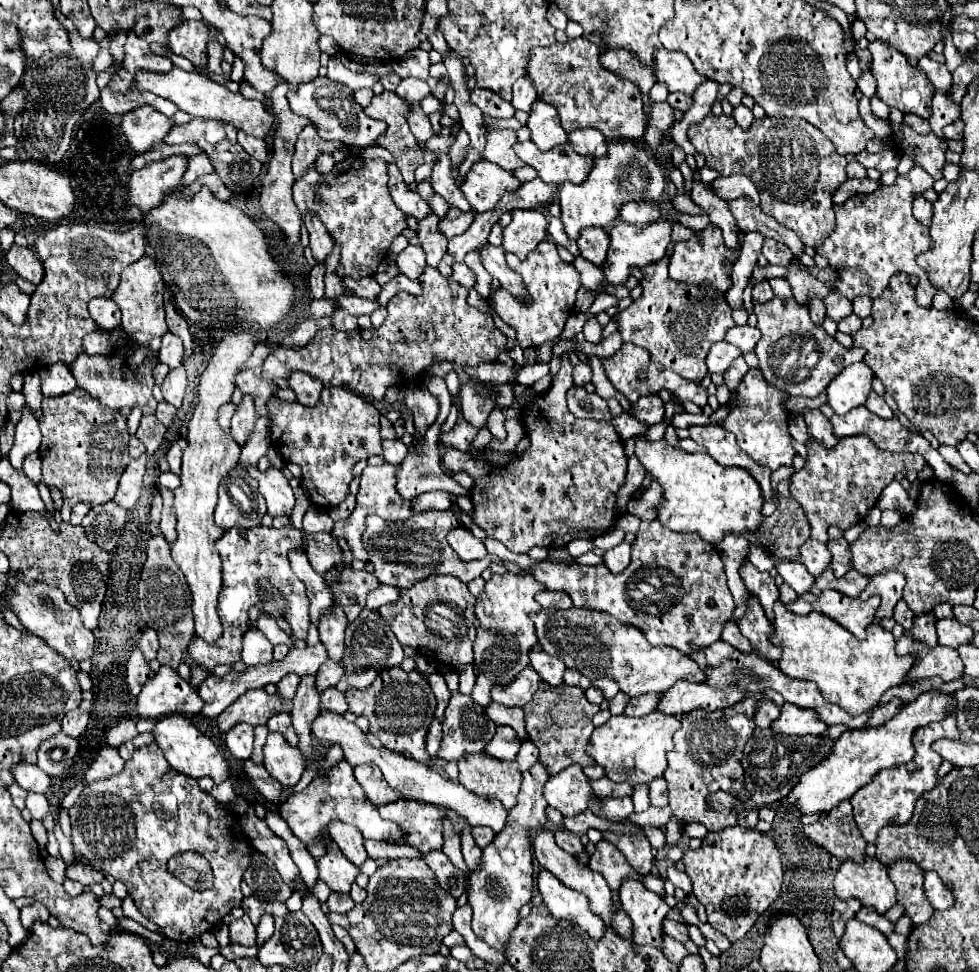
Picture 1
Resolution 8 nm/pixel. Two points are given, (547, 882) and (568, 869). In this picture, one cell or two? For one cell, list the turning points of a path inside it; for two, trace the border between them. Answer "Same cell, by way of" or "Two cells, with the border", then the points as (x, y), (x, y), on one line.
Two cells, with the border (541, 867), (547, 868), (552, 874), (555, 874), (562, 884), (585, 894), (590, 899), (592, 912), (599, 914), (601, 919), (604, 919), (606, 926)

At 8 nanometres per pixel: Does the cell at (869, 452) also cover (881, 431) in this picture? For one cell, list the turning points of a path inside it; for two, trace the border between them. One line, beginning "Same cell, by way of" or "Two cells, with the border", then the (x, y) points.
Two cells, with the border (839, 439), (859, 435), (868, 436), (882, 450), (920, 453), (927, 463)

